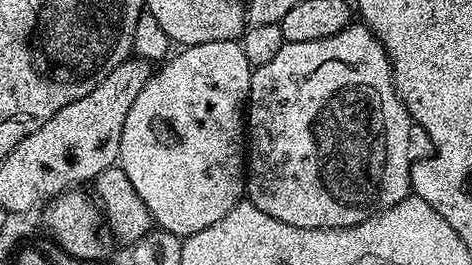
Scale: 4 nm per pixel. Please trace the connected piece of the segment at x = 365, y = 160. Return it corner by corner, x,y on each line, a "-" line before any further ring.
351,22
344,30
340,30
340,34
332,34
332,38
320,38
316,42
292,42
285,43
276,54
276,58
272,58
272,62
264,62
264,66
253,69
250,74
250,94
248,97
248,159
246,162
246,191
245,195
256,206
256,210
264,210
264,214
276,218
278,225
287,224
288,226
300,226
301,228
351,228
357,224
362,224
368,217
374,216
377,212
382,212
385,208
396,206
411,195
410,187
410,170
407,167
407,127
412,123
408,110
404,106
404,102
398,96
398,91
394,89
394,79
392,78
392,70
390,69
390,59
386,53
386,48
380,43
374,35
370,33
370,29
361,22

